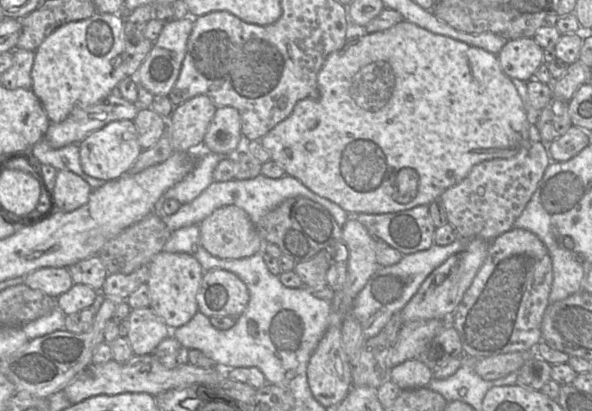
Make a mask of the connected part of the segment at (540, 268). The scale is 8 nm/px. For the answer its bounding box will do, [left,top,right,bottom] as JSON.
[449,228,553,358]

